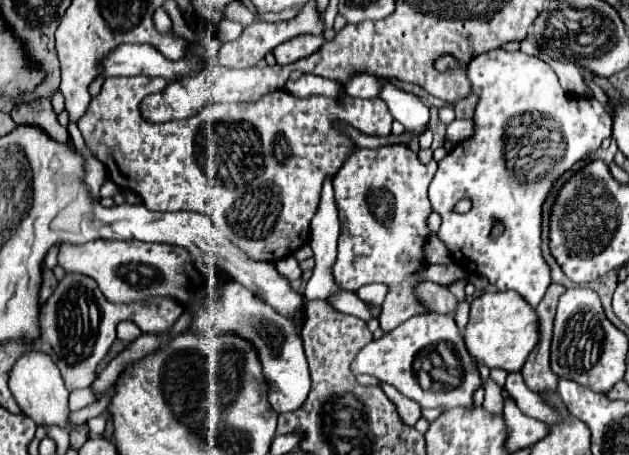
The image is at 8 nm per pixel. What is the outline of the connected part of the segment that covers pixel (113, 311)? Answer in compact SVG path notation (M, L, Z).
M66 274L60 280L56 292L48 298L48 302L40 308L40 326L42 336L32 344L32 350L40 350L48 354L54 364L58 366L64 386L68 392L76 388L92 386L96 380L98 364L108 356L114 338L116 338L116 324L122 320L134 320L142 326L142 332L150 332L156 336L168 334L170 328L182 314L182 306L170 298L150 300L150 304L112 304L100 292L96 282L84 274Z

